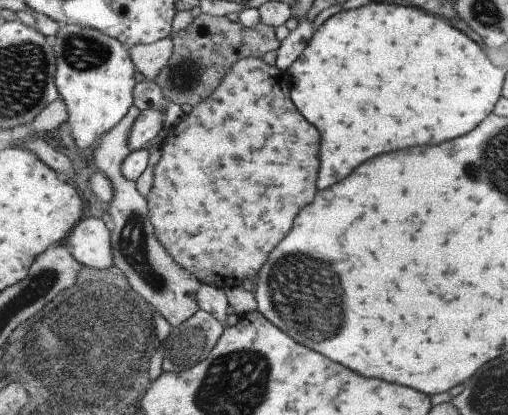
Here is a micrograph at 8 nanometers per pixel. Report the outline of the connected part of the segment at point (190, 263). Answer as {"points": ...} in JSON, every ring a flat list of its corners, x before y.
{"points":[[247,57,242,61,238,61,230,69,230,73,224,77,224,81,212,93,210,99,206,99,204,103,193,107,191,113,182,117,177,126,173,126,165,132,164,142,161,146,162,157,160,163,154,169,152,189,147,195,150,215,153,216,153,225,157,228,159,238,165,244,166,251,169,251,168,255,172,259,176,259,182,267,193,272,203,284,212,283,212,285,218,285,218,287,226,290,227,288,240,286,246,279,252,280,256,275,258,276,262,267,265,266,264,261,268,261,268,255,292,231,298,213,304,207,308,207,314,201,316,193,318,193,316,181,318,181,318,167,320,167,320,161,318,161,320,133,312,123,308,123,296,111,298,107,292,99,292,90,293,83,289,71,284,71,277,65,268,65,263,58]]}

